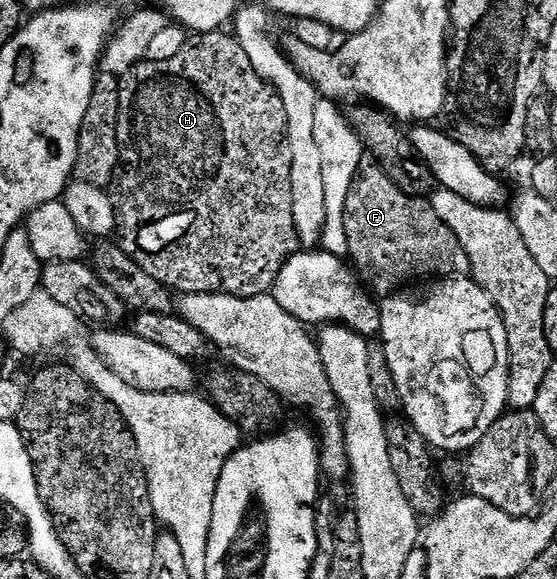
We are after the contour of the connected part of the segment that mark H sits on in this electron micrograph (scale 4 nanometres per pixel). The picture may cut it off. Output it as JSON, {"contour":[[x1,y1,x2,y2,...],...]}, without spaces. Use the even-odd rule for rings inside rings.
{"contour":[[214,32,214,33,211,33,211,34,198,34,198,33,194,33,194,34,193,34,193,35,192,35,192,37,190,37,190,38,189,38,189,39,188,39,188,41,186,41,186,43,185,43,185,47,184,47,184,48,183,48,183,52,179,52,179,56,171,56,171,60,159,60,159,61,158,61,158,62,150,62,150,61,148,61,148,60,146,60,146,61,144,61,144,62,138,62,138,63,137,63,137,66,136,66,136,67,135,67,135,68,131,68,131,72,130,72,130,73,129,73,129,74,126,74,126,75,124,75,124,78,123,78,123,81,122,81,122,82,121,82,121,107,120,107,120,108,119,108,119,128,118,128,118,129,117,129,117,135,118,135,118,136,119,136,119,148,120,148,120,149,121,149,121,161,120,161,120,163,119,163,119,177,118,177,118,178,117,178,117,179,116,179,116,182,115,182,115,187,116,187,116,186,117,186,117,190,116,190,116,189,115,189,115,194,116,194,116,198,115,198,115,205,116,205,116,208,117,208,117,230,118,230,118,231,119,231,119,238,120,238,120,234,121,234,121,239,119,239,119,245,120,245,120,247,121,247,121,248,122,248,122,249,124,249,124,250,125,250,125,251,126,251,126,253,128,253,128,254,129,254,129,255,130,255,130,257,132,257,132,258,133,258,133,259,134,259,134,260,135,260,135,262,136,262,136,264,139,264,139,266,140,266,140,268,143,268,143,272,147,272,147,274,148,274,148,275,150,275,150,276,153,276,153,277,154,277,154,278,155,278,155,280,157,280,157,281,159,281,159,282,161,282,161,283,162,283,162,284,163,284,163,285,165,285,165,286,167,286,167,287,169,287,169,289,170,289,170,290,171,290,171,291,173,291,173,292,178,292,178,290,181,290,181,291,180,291,180,293,181,293,181,294,182,294,182,295,187,295,187,294,233,294,233,295,234,295,234,296,235,296,235,297,237,297,237,298,254,298,254,297,255,297,255,296,259,296,259,295,260,295,260,294,269,294,269,293,270,293,270,291,272,291,272,289,273,289,273,286,274,286,274,285,275,285,275,283,276,283,276,278,277,278,277,277,278,277,278,276,279,276,279,274,280,274,280,270,281,270,281,269,283,269,283,268,284,268,284,267,285,267,285,265,286,265,286,264,287,264,287,262,288,262,288,260,289,260,289,258,290,258,290,257,292,257,292,255,293,255,293,254,296,254,296,253,297,253,297,252,298,252,298,250,299,250,299,243,298,243,298,240,297,240,297,229,296,229,296,228,295,228,295,212,294,212,294,211,293,211,293,201,292,201,292,200,291,200,291,144,290,144,290,143,289,143,289,129,288,129,288,128,287,128,287,112,286,112,286,111,285,111,285,109,284,109,284,108,283,108,283,100,282,100,282,99,281,99,281,98,280,98,280,97,279,97,279,95,278,95,278,94,277,94,277,89,276,89,276,88,275,88,275,87,274,87,274,86,270,86,270,85,269,85,269,83,268,83,268,82,264,82,264,81,263,81,263,79,262,79,262,78,260,78,260,77,259,77,259,75,257,75,257,73,256,73,256,72,254,72,254,70,253,70,253,69,252,69,252,68,251,68,251,60,247,60,247,52,243,52,243,48,242,48,242,47,241,47,241,46,240,46,240,45,239,45,239,43,237,43,237,39,236,39,236,37,234,37,234,35,233,35,233,34,232,34,232,33,229,33,229,34,225,34,225,33,226,33,226,32]]}

